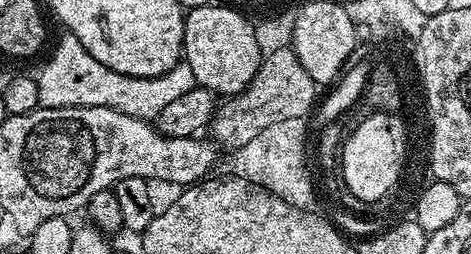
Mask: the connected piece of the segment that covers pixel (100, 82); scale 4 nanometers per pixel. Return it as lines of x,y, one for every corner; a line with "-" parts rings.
64,31
62,35
47,65
37,72
40,108
108,108
151,122
165,106
169,106
169,102
181,98
181,94
189,94
189,90
196,87
193,70
189,70
185,62
157,78
133,78
117,74
117,70
109,70
109,66
101,66
101,62
77,42
73,33

